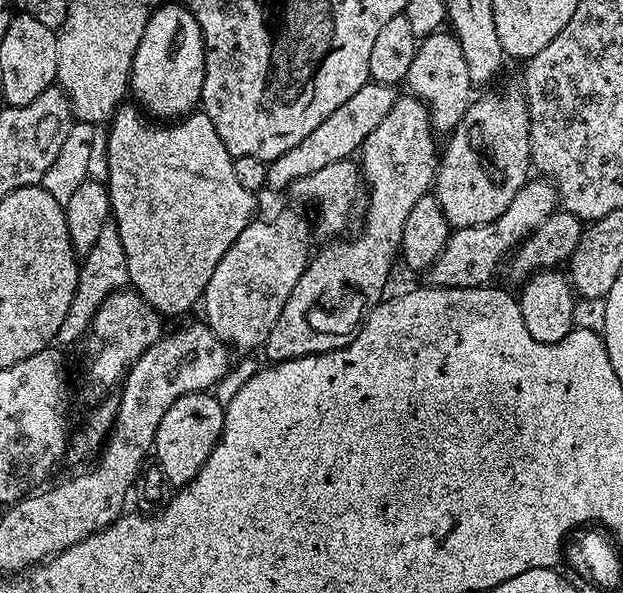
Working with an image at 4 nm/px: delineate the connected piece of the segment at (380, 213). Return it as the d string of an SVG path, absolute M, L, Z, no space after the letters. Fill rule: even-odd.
M409 93L399 94L398 100L392 105L384 116L384 121L380 121L380 125L376 125L376 129L372 129L372 133L368 133L368 137L362 142L360 148L360 170L364 180L365 190L368 192L368 198L364 203L364 211L366 207L366 220L362 223L362 232L355 239L344 239L346 237L334 237L326 243L322 248L313 252L312 258L307 263L304 273L300 277L300 281L296 281L296 289L292 289L292 293L288 293L288 301L284 301L284 309L280 309L280 317L276 317L276 325L272 325L272 329L268 333L264 344L264 352L266 351L267 360L270 363L283 363L289 359L296 357L304 357L305 355L319 355L320 353L328 353L340 349L344 345L348 345L354 340L355 332L357 332L363 319L369 315L373 307L378 306L384 298L382 290L386 287L386 282L390 279L390 270L394 267L394 259L399 258L400 248L402 246L402 230L404 229L404 221L408 221L408 213L412 209L412 205L416 205L420 201L420 197L424 197L433 188L434 176L438 173L438 160L440 158L439 144L434 144L436 132L433 125L430 123L430 111L425 103L421 103L417 97Z

